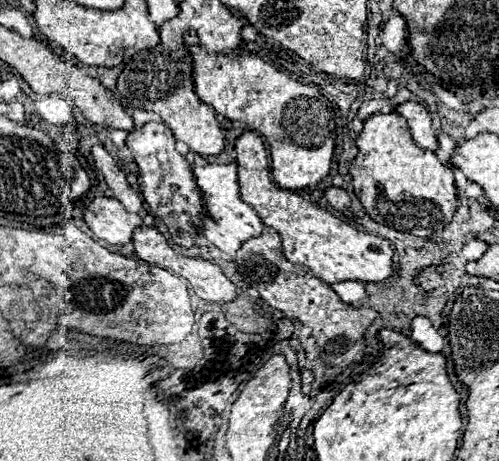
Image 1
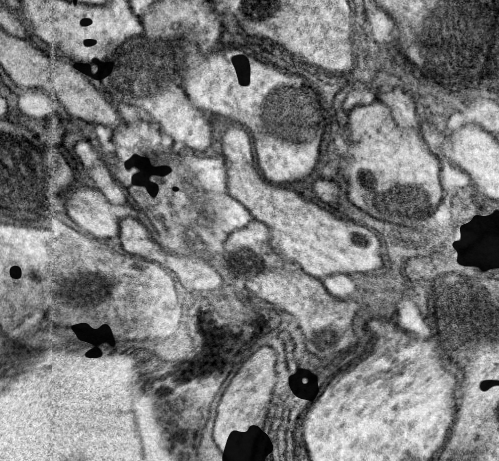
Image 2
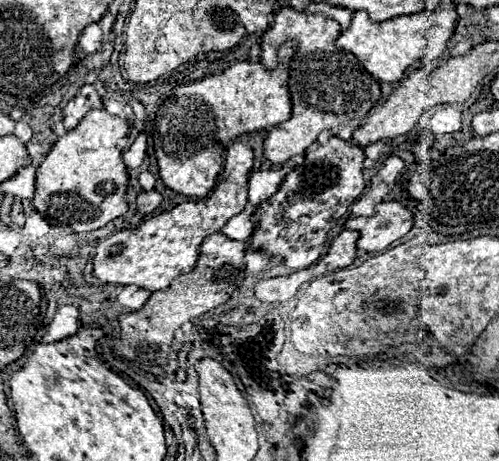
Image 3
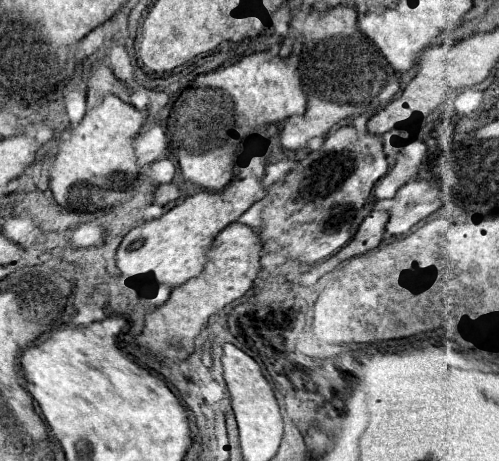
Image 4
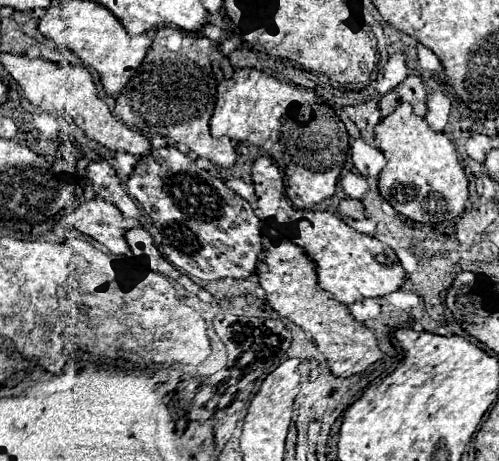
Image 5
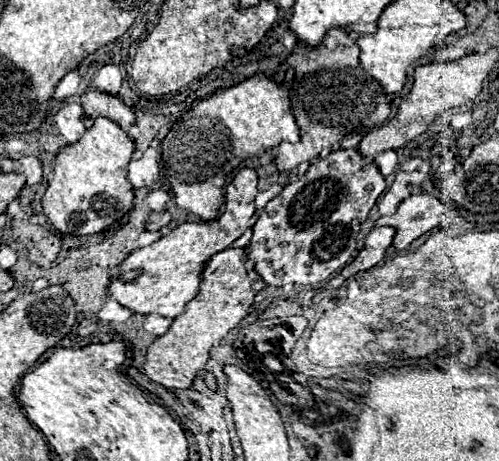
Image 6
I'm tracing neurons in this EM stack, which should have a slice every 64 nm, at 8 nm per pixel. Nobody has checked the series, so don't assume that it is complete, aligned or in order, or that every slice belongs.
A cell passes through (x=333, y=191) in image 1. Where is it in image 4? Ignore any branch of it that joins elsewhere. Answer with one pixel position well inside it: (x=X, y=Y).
(x=165, y=193)

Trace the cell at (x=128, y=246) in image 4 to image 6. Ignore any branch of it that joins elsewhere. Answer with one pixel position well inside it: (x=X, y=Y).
(x=159, y=278)

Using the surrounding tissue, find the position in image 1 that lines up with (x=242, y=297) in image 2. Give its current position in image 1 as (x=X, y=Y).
(x=255, y=305)

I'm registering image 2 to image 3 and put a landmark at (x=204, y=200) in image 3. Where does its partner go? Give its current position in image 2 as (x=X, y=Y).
(x=272, y=189)

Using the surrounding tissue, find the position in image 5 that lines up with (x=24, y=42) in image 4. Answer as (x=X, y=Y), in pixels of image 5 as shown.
(x=487, y=52)

